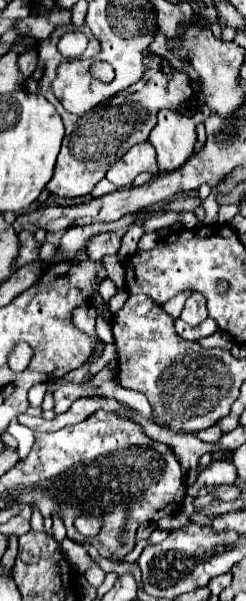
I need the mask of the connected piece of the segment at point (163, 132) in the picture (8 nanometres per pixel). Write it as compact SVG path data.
M206 105L199 106L190 118L177 114L175 110L157 112L157 124L149 134L149 142L157 150L159 172L177 170L177 166L189 158L197 142L196 126L203 123L210 112Z

